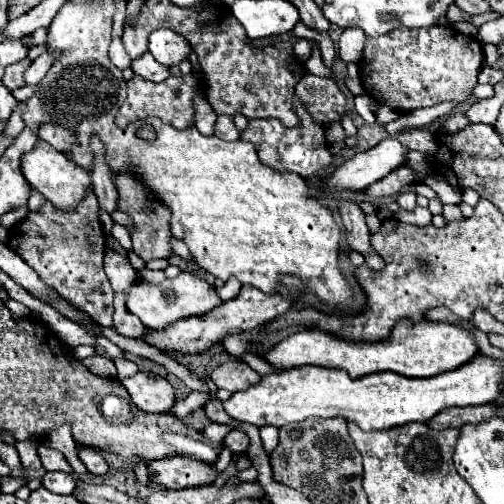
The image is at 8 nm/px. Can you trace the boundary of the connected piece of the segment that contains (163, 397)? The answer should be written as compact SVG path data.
M137 372L135 376L121 378L119 382L127 388L135 406L143 412L169 412L175 402L173 386L165 378L151 372Z

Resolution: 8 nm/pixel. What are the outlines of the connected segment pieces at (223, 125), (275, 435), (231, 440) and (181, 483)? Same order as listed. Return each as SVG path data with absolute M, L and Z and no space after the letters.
M219 116L217 118L217 122L215 122L215 136L219 136L219 138L223 138L223 140L239 140L239 130L237 130L237 126L235 126L235 122L233 122L233 118L231 116Z
M263 426L263 428L259 428L259 430L261 430L263 448L265 448L265 452L269 454L269 452L277 446L277 440L279 440L279 428L275 428L275 426Z
M231 430L223 442L231 448L233 454L245 454L249 450L249 436L241 430Z
M169 456L163 460L149 460L149 478L155 484L165 488L191 488L191 486L209 486L217 480L221 472L217 472L211 464L185 458L185 456Z

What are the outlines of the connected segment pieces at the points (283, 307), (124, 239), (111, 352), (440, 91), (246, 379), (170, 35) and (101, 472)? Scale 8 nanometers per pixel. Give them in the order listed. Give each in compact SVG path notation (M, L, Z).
M243 286L239 296L225 302L223 306L215 308L213 312L207 312L203 316L189 316L189 318L183 318L183 320L177 320L175 324L171 324L171 328L165 328L165 332L155 332L151 328L145 330L145 334L141 336L143 342L163 350L163 352L181 352L181 354L199 354L199 352L205 352L209 350L211 346L215 344L221 344L225 336L229 336L231 332L239 330L239 332L247 332L247 330L253 330L257 326L263 326L271 320L275 320L277 316L285 314L289 308L291 308L291 300L287 296L281 296L281 294L263 294L259 292L257 288L251 288L251 286Z
M113 222L111 235L125 248L126 251L132 249L132 241L129 231L122 225Z
M99 336L99 338L97 338L97 346L101 346L101 348L105 350L107 358L111 358L111 360L125 358L125 352L123 352L123 350L119 350L113 342L109 342L109 340L107 340L107 338L103 338L103 336Z
M451 26L397 28L383 36L367 36L359 60L359 76L365 92L373 100L397 112L413 112L439 102L467 102L477 86L477 74L483 62L481 42L455 32Z
M245 362L221 364L215 370L211 370L209 378L215 382L217 388L225 388L229 392L247 390L249 386L253 386L261 380L261 376L255 370L251 370Z
M159 28L149 36L149 52L157 62L173 66L189 56L189 42L169 28Z
M83 448L83 450L79 452L79 458L81 458L81 462L87 466L87 470L89 470L91 474L95 474L95 476L105 476L107 470L109 470L109 464L105 462L105 458L103 458L101 454L93 452L91 448Z

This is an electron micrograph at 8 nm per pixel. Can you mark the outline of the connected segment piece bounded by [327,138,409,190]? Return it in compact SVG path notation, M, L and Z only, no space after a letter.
M385 138L375 148L355 154L351 160L339 166L327 178L327 188L363 190L395 168L403 166L407 162L407 154L409 148L405 148L397 138Z

